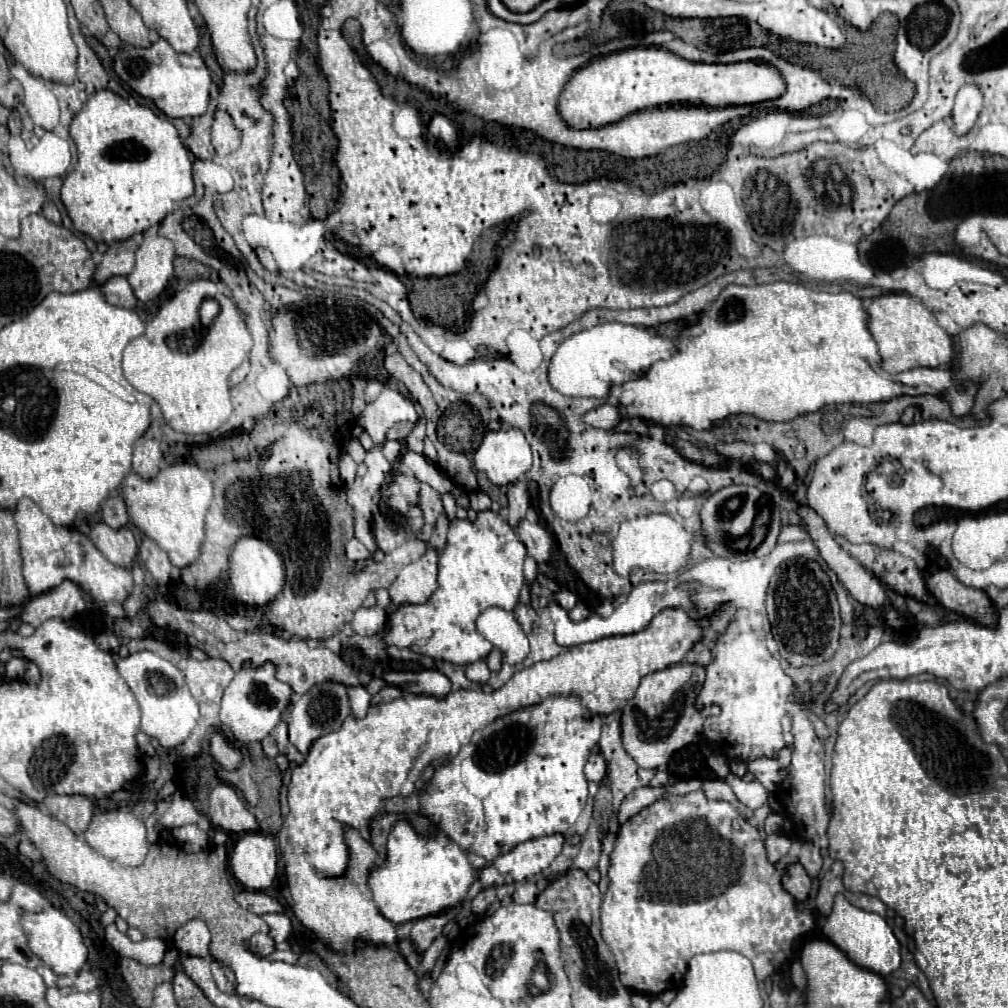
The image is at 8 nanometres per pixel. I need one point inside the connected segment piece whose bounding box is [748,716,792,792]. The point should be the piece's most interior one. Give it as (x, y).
(769, 772)

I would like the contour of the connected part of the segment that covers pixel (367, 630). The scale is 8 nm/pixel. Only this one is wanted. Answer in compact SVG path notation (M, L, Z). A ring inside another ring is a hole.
M358 608L350 626L360 636L376 636L386 624L386 612L376 612L374 608Z

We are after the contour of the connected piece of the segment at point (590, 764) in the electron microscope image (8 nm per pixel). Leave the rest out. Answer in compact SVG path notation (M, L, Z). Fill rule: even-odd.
M592 754L586 762L586 768L584 768L584 774L590 782L600 782L606 774L606 760L600 756L600 754Z

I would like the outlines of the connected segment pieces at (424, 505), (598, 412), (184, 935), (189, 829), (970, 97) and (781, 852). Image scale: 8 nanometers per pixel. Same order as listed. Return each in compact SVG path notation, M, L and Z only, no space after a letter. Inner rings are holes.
M422 484L422 488L420 488L420 508L424 510L424 520L426 520L426 524L424 524L422 532L418 534L418 538L426 542L426 540L430 538L430 534L432 534L432 530L434 530L434 522L436 522L438 514L444 512L440 494L438 494L434 488L430 488L428 484Z
M606 402L606 404L586 412L586 416L582 416L582 422L590 424L594 428L600 428L600 430L612 430L618 426L620 414L618 414L618 408L614 404Z
M190 920L180 926L174 934L174 944L182 954L190 956L208 956L210 954L210 930L204 920Z
M180 826L170 832L184 846L186 852L198 852L198 850L206 848L206 844L208 844L208 834L204 830L200 830L198 826Z
M966 84L958 90L954 110L952 110L952 120L954 120L954 132L956 134L966 134L982 108L982 92L976 84Z
M770 834L766 838L766 852L770 862L778 862L790 850L790 840L784 834Z

